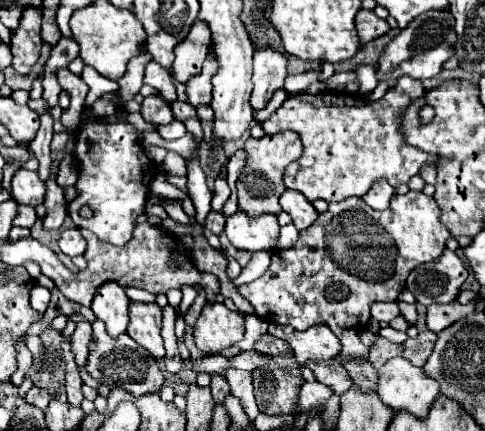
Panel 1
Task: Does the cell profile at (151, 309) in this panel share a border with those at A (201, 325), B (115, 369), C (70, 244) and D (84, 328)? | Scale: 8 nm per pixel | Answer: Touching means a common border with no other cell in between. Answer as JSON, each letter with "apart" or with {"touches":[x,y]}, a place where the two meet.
{"A":"apart","B":{"touches":[142,346]},"C":"apart","D":"apart"}

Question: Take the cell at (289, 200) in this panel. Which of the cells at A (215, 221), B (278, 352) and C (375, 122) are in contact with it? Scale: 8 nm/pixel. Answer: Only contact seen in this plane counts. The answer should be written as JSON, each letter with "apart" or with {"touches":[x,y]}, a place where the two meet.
{"A":"apart","B":"apart","C":{"touches":[300,193]}}

